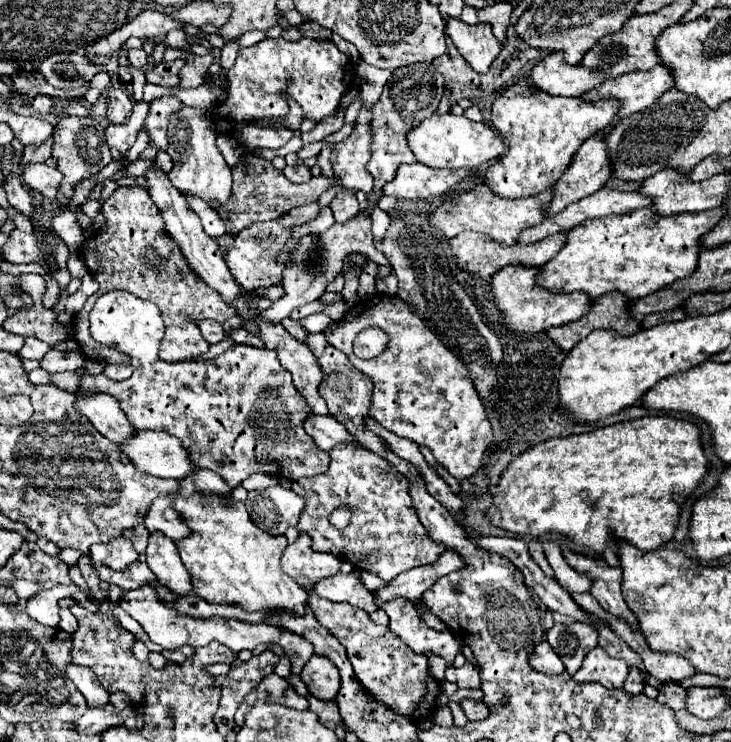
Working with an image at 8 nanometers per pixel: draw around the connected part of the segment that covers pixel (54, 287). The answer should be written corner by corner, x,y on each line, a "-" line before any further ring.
45,277
45,281
47,281
47,293
45,293
43,305
45,305
47,309
51,309
51,307
55,305
55,301
57,301
57,295
59,295
59,285
57,285
57,281
51,281
51,277

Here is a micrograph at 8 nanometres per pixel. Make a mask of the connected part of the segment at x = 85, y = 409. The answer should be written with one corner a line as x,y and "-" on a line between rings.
91,393
91,395
77,395
75,409
89,419
89,423
111,443
123,443
131,437
133,427
127,421
125,413
119,409
117,399
109,393

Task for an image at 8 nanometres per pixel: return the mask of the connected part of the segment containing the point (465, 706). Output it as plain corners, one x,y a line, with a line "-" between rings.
463,699
459,701
459,707
463,709
463,713
467,715
467,719
477,721
483,719
487,715
487,707
483,705
483,701
473,701
473,699

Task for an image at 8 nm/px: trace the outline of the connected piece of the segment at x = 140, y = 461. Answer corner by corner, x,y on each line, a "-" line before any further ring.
137,431
129,443
121,445
121,451
139,471
153,477
181,479
195,469
181,441
163,431

